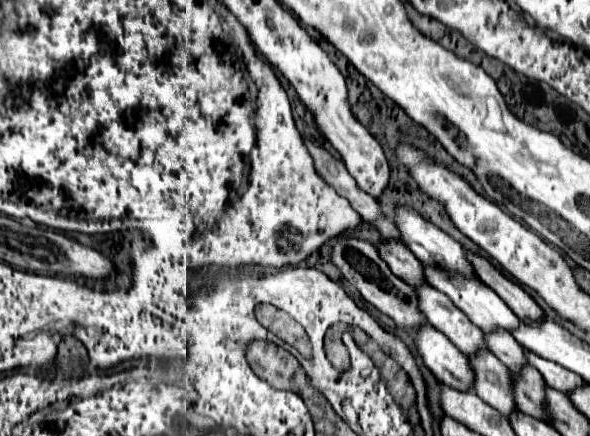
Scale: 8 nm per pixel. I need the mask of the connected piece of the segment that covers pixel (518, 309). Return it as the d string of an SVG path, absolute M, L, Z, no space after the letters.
M467 253L467 259L473 263L479 279L485 281L485 285L489 285L521 321L533 323L545 317L543 309L517 283L509 281L499 269L495 269L487 259L471 253Z

